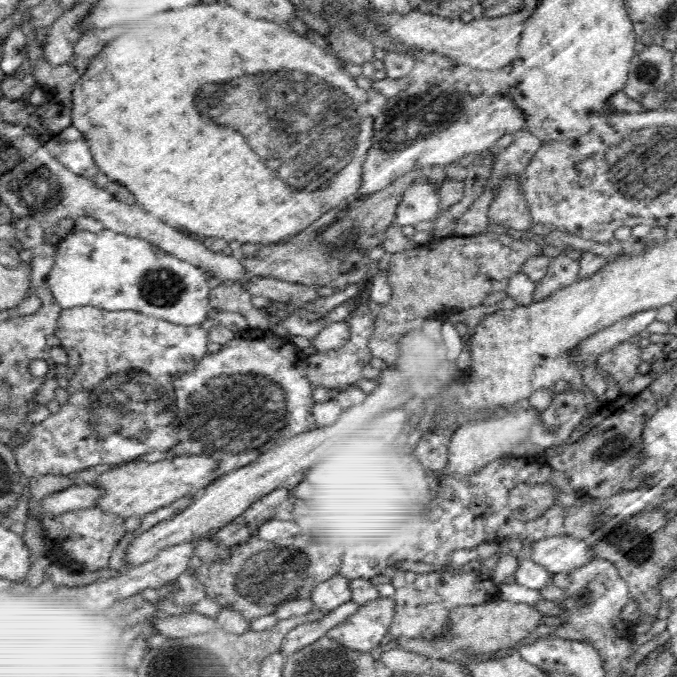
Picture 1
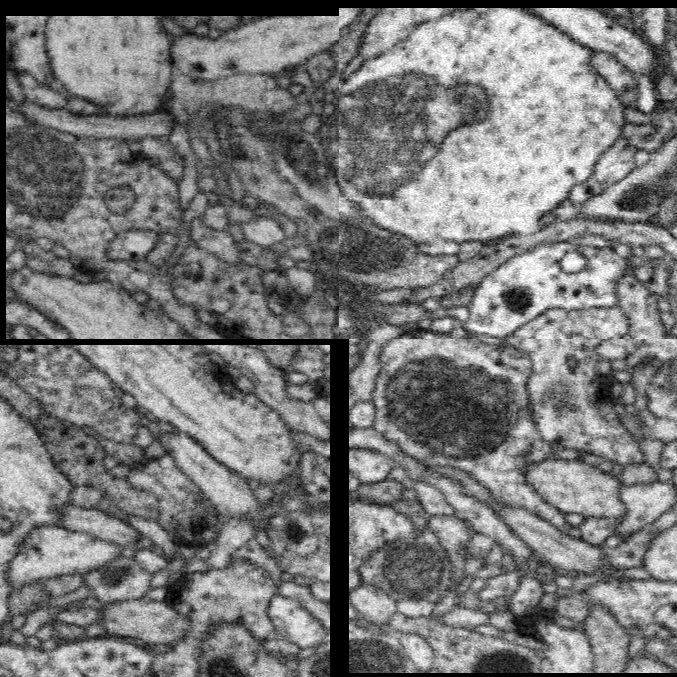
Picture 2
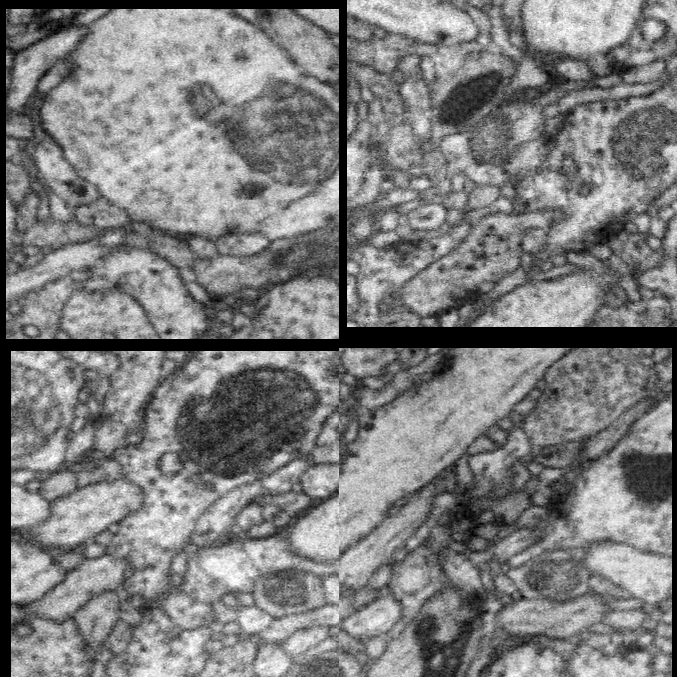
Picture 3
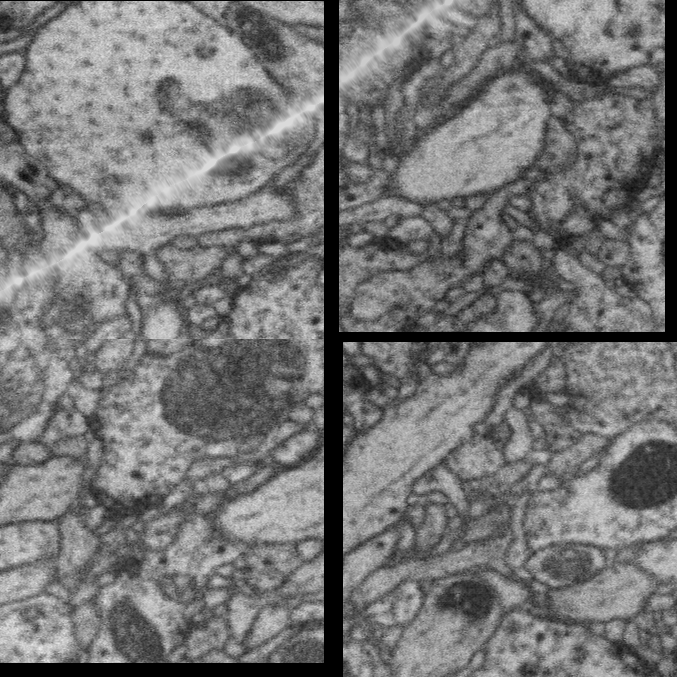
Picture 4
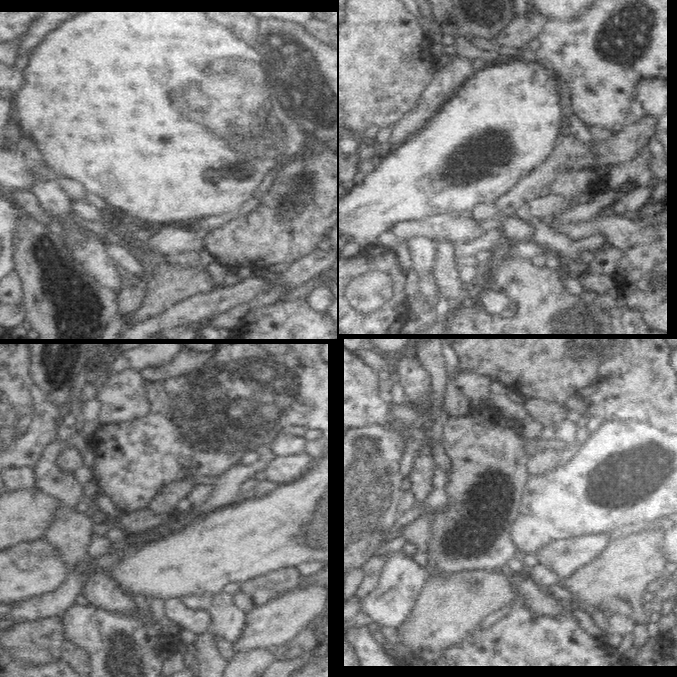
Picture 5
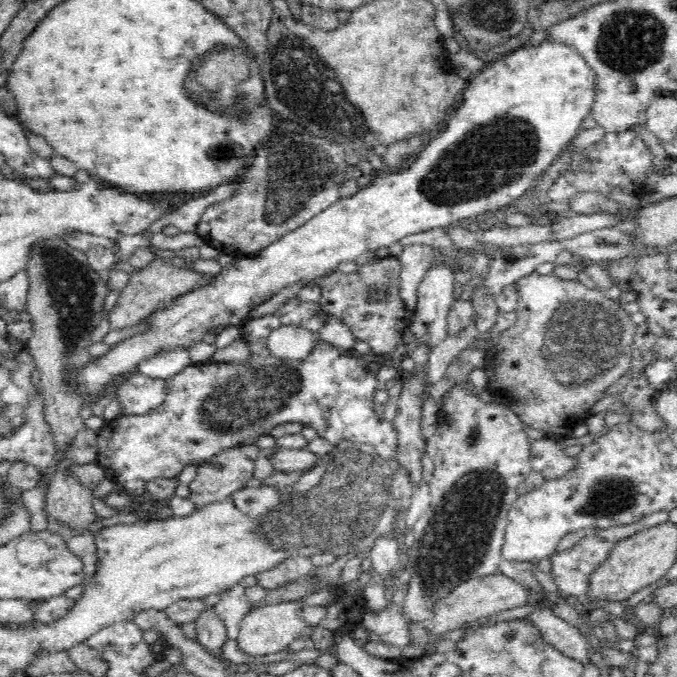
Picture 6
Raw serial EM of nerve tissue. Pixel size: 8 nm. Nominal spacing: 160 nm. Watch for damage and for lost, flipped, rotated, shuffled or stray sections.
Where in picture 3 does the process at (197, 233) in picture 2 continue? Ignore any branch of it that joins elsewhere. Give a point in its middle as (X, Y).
(382, 271)

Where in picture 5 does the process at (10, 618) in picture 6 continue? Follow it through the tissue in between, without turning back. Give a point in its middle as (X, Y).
(52, 605)

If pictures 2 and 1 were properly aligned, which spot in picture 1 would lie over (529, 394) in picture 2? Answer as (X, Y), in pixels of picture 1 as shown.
(157, 398)

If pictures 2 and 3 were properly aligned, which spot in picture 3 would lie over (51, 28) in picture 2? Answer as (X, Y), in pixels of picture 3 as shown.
(638, 1)

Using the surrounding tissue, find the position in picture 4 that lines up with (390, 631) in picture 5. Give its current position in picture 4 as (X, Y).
(395, 641)

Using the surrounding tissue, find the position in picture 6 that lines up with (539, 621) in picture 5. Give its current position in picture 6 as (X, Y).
(534, 632)

